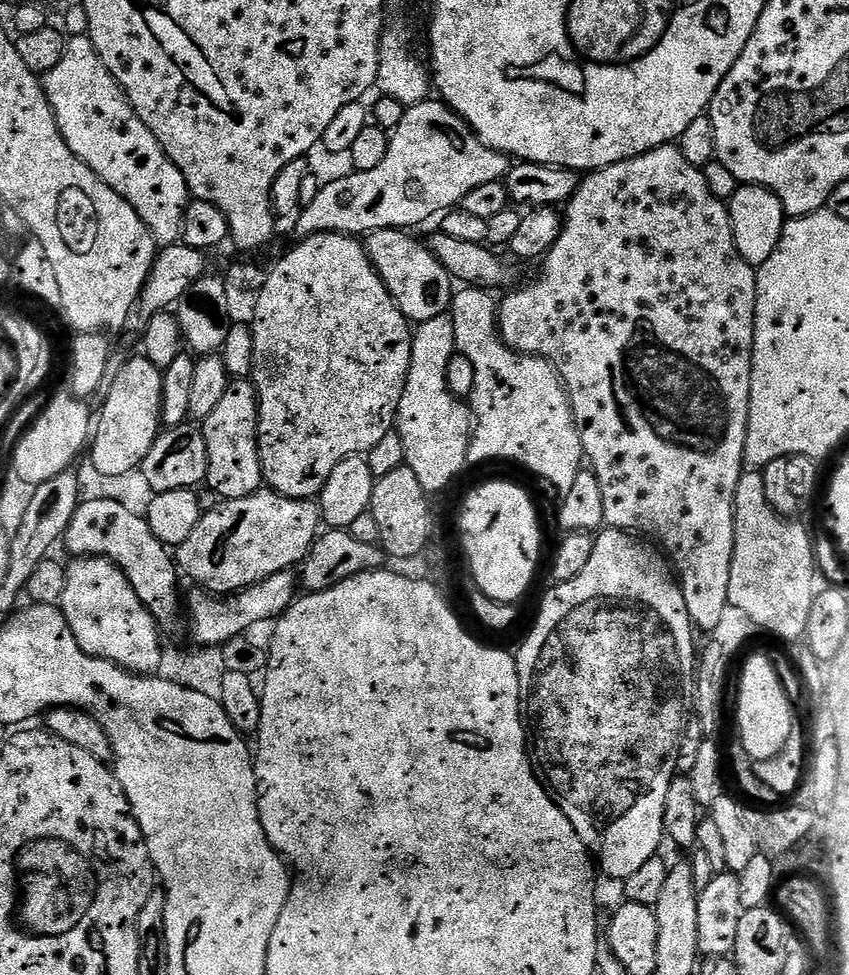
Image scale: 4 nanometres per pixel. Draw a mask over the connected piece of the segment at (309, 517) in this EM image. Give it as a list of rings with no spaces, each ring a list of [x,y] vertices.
[[[261,490],[246,498],[220,502],[216,508],[203,513],[190,538],[175,549],[174,559],[177,569],[205,593],[238,593],[270,578],[270,574],[295,569],[312,549],[321,528],[320,509],[312,500],[292,500],[271,490]]]

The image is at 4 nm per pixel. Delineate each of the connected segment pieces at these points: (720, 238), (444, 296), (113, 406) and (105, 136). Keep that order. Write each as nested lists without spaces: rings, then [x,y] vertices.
[[[676,146],[651,148],[641,156],[589,171],[568,201],[566,211],[562,216],[558,242],[543,257],[536,281],[514,289],[505,300],[499,301],[500,336],[515,352],[540,356],[552,363],[568,392],[572,421],[576,424],[587,463],[592,463],[589,464],[590,470],[602,486],[605,525],[620,532],[649,536],[644,537],[649,541],[657,540],[678,577],[693,625],[707,634],[715,633],[725,623],[724,615],[730,612],[728,595],[735,542],[735,488],[746,468],[744,447],[756,321],[756,268],[747,264],[742,254],[738,254],[738,246],[734,246],[734,230],[727,203],[708,189],[703,171],[686,162]]]
[[[379,228],[376,232],[367,233],[366,247],[376,273],[408,321],[438,318],[451,309],[454,281],[427,243],[419,244],[412,234],[399,228]]]
[[[133,355],[114,379],[110,394],[103,397],[100,420],[95,421],[94,435],[90,440],[92,464],[107,478],[126,475],[128,471],[139,469],[150,446],[154,446],[162,431],[160,407],[162,406],[162,372],[144,359],[143,355]]]
[[[80,34],[73,40],[71,37],[64,45],[62,62],[58,62],[54,70],[43,73],[42,83],[66,146],[70,146],[70,150],[80,161],[90,166],[90,170],[94,170],[94,174],[98,174],[98,178],[102,178],[102,182],[110,186],[110,190],[117,192],[140,215],[157,245],[177,243],[184,230],[184,211],[190,203],[186,178],[182,178],[182,170],[178,170],[178,166],[170,162],[158,138],[150,134],[146,122],[138,118],[138,114],[130,106],[128,95],[121,90],[120,83],[113,78],[110,70],[106,70],[102,58],[94,50],[92,39],[87,34]]]

